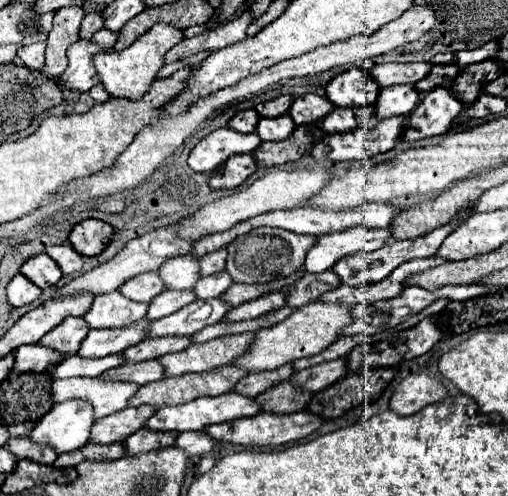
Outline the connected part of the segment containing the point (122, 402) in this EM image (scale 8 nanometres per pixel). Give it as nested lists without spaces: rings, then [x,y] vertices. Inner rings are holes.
[[[68,378],[68,380],[54,380],[52,382],[52,402],[64,402],[64,400],[86,400],[94,408],[94,418],[104,418],[108,414],[114,414],[118,410],[124,410],[128,406],[128,398],[138,390],[132,382],[108,382],[100,378]]]

